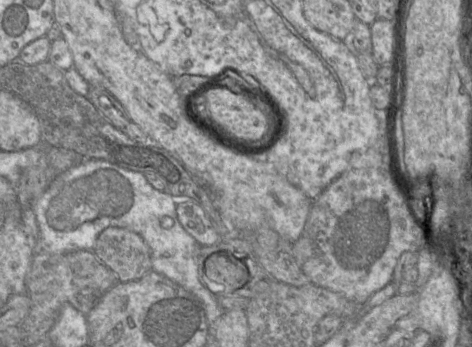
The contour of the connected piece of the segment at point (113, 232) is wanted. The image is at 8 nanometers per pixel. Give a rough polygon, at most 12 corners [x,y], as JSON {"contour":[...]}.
{"contour":[[108,227],[93,252],[120,282],[151,269],[142,237]]}

